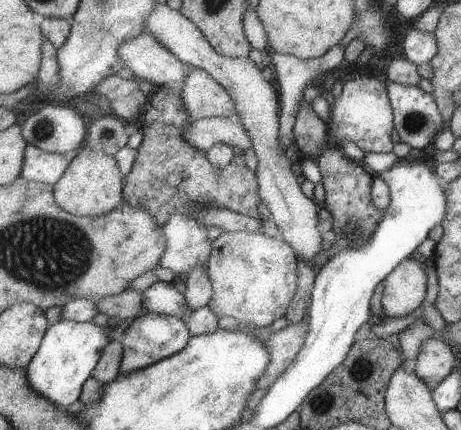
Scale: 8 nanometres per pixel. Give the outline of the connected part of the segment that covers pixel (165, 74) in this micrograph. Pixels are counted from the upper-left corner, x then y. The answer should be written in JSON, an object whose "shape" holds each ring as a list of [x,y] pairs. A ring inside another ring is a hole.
{"shape":[[[147,33],[123,43],[119,55],[137,79],[149,80],[158,87],[166,83],[184,83],[184,77],[188,77],[193,68]]]}

